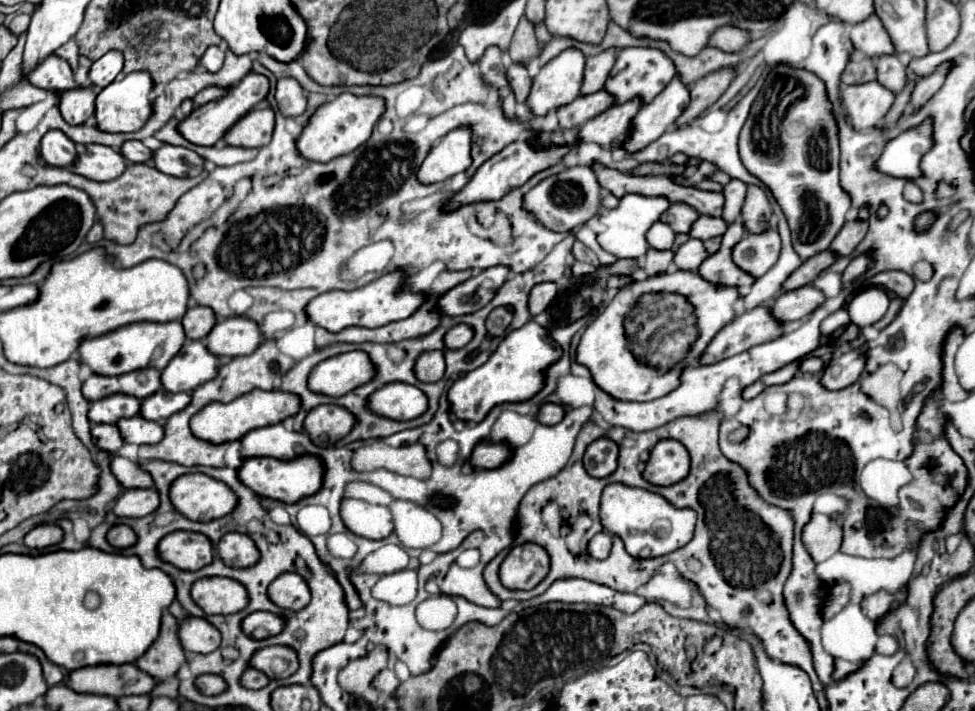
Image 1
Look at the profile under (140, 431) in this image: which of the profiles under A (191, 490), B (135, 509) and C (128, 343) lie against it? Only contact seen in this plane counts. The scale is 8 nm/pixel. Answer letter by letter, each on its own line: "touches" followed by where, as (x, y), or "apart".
A: apart
B: apart
C: apart

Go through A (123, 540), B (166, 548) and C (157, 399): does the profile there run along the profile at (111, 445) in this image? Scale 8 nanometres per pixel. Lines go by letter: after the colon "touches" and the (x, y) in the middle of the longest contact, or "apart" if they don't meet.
A: apart
B: apart
C: apart

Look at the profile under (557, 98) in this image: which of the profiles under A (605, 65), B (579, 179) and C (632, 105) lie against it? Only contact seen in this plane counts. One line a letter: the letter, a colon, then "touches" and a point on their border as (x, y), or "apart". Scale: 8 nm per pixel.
A: touches (583, 75)
B: apart
C: apart

